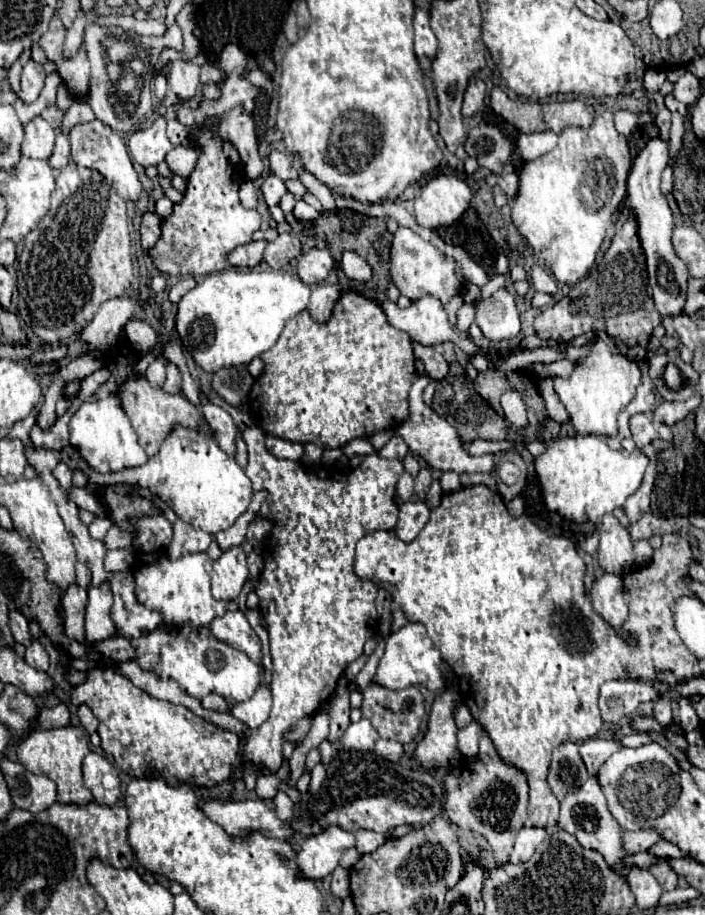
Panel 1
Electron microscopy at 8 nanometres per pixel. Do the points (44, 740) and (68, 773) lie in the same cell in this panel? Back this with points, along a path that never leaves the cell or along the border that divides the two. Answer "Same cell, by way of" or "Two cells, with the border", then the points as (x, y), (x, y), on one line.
Same cell, by way of (48, 754), (61, 763)

